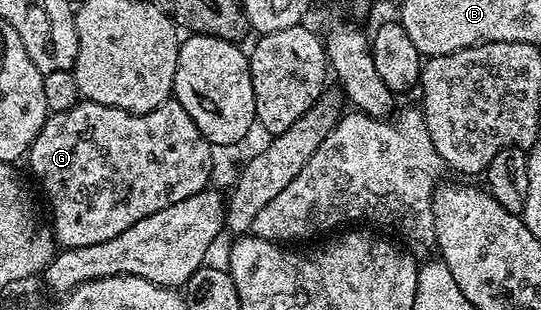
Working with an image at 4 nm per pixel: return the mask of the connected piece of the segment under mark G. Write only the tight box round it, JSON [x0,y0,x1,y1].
[28,100,215,250]

